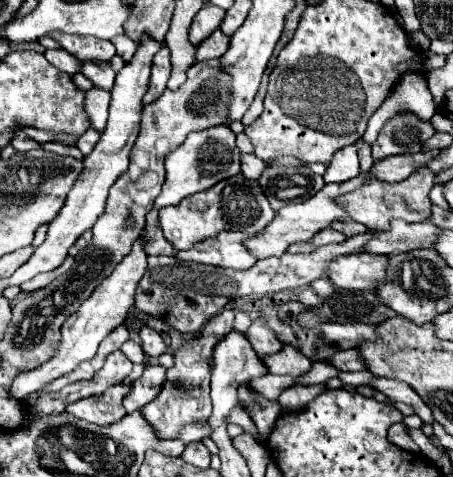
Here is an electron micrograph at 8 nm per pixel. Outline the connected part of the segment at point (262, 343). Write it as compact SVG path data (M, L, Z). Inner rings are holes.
M255 320L249 326L247 340L251 342L251 346L255 348L255 354L259 358L269 356L269 354L277 354L281 350L279 340L275 340L275 334L271 334L271 330L267 328L267 324L263 320Z

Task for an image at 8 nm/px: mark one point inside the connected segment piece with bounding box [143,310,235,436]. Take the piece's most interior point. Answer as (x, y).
(185, 397)

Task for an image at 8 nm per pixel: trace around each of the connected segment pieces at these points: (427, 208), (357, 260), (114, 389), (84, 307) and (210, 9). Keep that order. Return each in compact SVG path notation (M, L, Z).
M417 168L409 178L401 182L381 182L381 180L371 180L359 186L357 190L339 196L335 202L345 208L345 212L367 226L369 230L387 230L389 222L393 218L401 218L405 222L423 222L431 216L431 200L429 200L429 190L435 186L435 174L429 168Z
M349 254L337 256L327 268L327 280L345 290L375 290L383 282L387 256Z
M111 386L99 396L89 396L83 400L77 400L65 408L65 412L73 414L75 418L93 422L97 426L113 424L115 420L121 420L127 412L123 408L123 398L131 392L131 386Z
M137 240L137 242L133 244L131 252L129 252L129 254L123 258L123 262L115 268L115 272L113 272L107 280L103 280L103 282L95 288L95 292L91 294L91 298L85 300L85 302L79 306L79 310L73 312L73 314L65 320L65 324L63 324L63 328L61 328L61 340L59 340L59 344L57 344L55 356L53 356L49 362L37 366L35 370L29 370L27 374L19 374L19 376L13 380L11 388L7 390L9 398L13 398L13 400L25 400L27 396L31 396L31 394L43 390L43 388L45 388L49 382L53 382L55 378L69 374L77 364L81 364L81 362L85 362L85 360L91 360L91 358L97 354L97 348L99 348L101 340L107 338L107 336L109 336L119 324L123 324L123 320L127 318L127 312L133 308L135 288L137 288L141 276L145 274L145 270L147 270L147 254L143 252L143 240Z
M205 4L197 16L193 18L193 24L189 28L189 40L191 44L199 46L213 30L219 28L219 24L223 22L225 18L225 10L219 8L219 6L213 6L213 4Z

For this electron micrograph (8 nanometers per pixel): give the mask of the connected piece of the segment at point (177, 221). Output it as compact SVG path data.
M243 174L221 180L207 192L199 192L195 196L187 196L179 206L167 206L159 210L159 224L165 238L175 246L175 250L185 250L205 240L209 236L217 236L221 230L241 230L247 234L259 234L275 216L267 196L263 194L257 180L249 180Z

